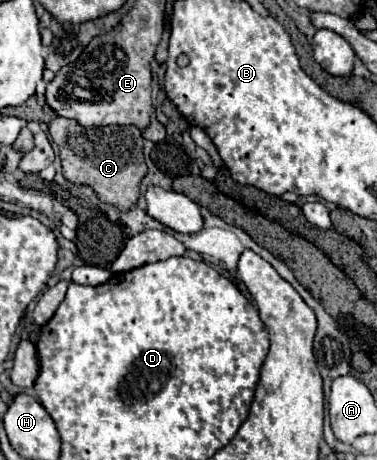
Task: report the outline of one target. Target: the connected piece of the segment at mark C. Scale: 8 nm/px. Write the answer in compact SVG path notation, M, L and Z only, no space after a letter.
M56 116L50 122L50 136L60 148L62 174L72 184L90 186L100 202L112 204L118 210L130 210L140 196L140 182L146 176L146 164L142 156L142 132L136 126L116 128L84 128L74 120Z

